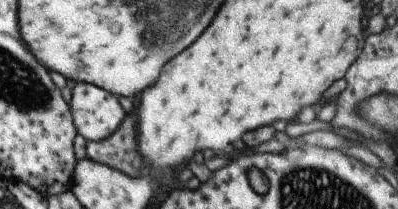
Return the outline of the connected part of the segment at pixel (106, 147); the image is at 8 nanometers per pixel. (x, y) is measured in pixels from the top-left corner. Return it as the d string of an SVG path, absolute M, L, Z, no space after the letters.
M128 114L117 130L105 140L86 141L85 158L126 176L136 176L142 160L134 152L134 114Z

